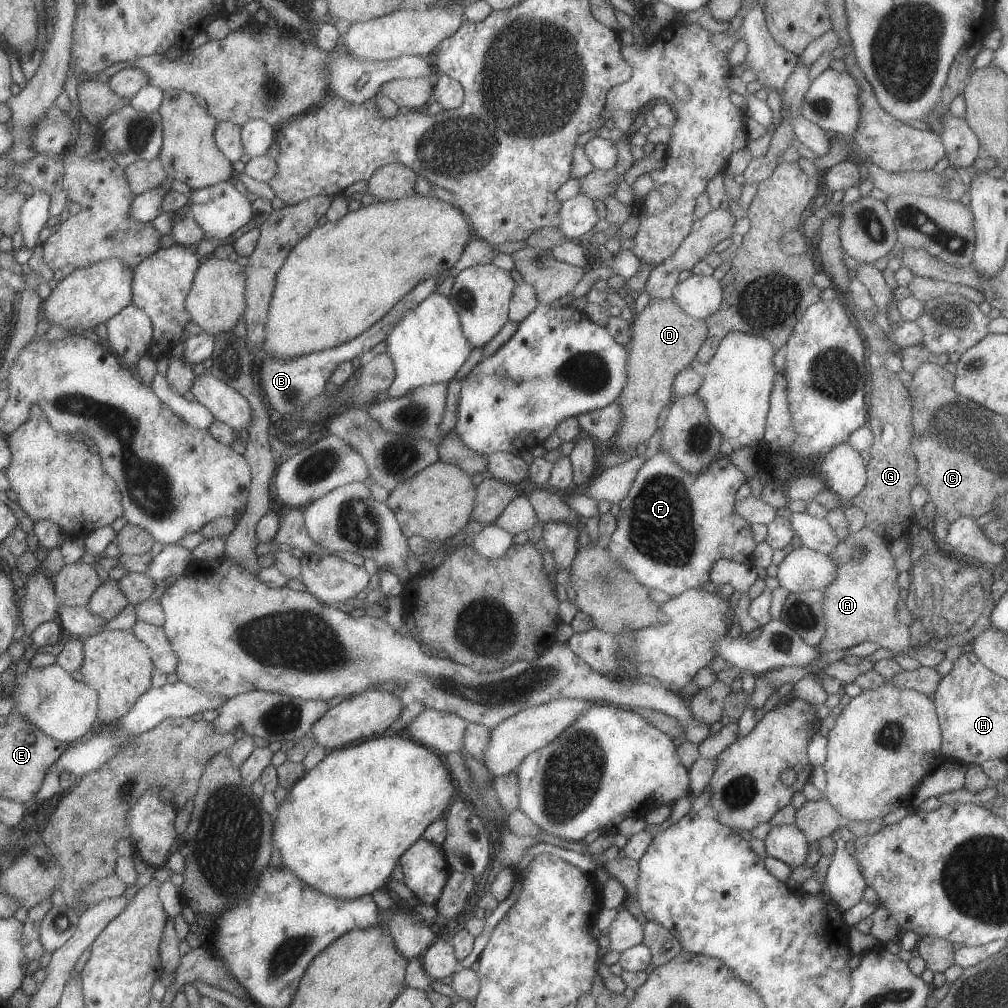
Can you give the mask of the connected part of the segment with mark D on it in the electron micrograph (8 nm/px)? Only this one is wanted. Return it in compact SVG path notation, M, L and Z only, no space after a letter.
M673 298L667 300L650 299L649 302L636 309L632 319L632 337L627 346L627 380L621 390L618 402L621 408L621 426L615 432L615 446L622 452L633 452L642 442L654 436L657 428L657 416L672 401L673 378L689 365L696 356L699 347L705 342L707 328L704 320L693 318L685 314Z

